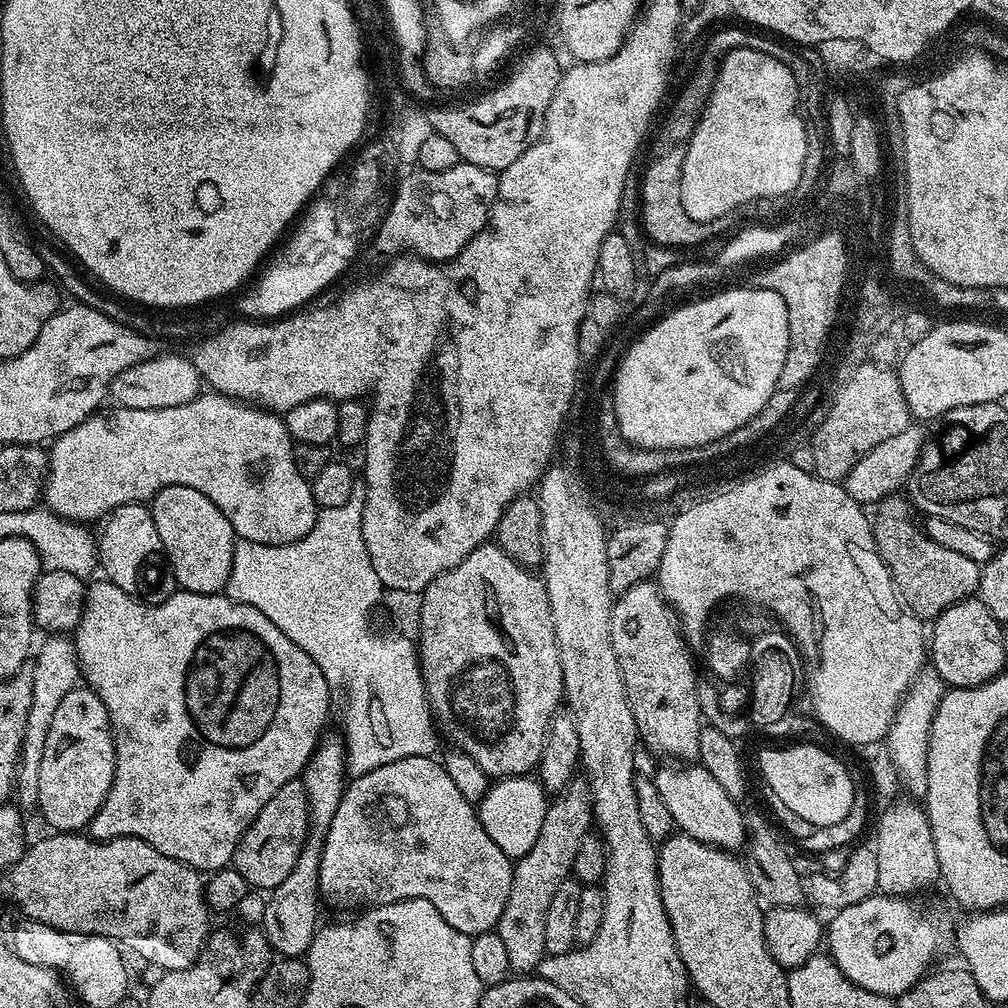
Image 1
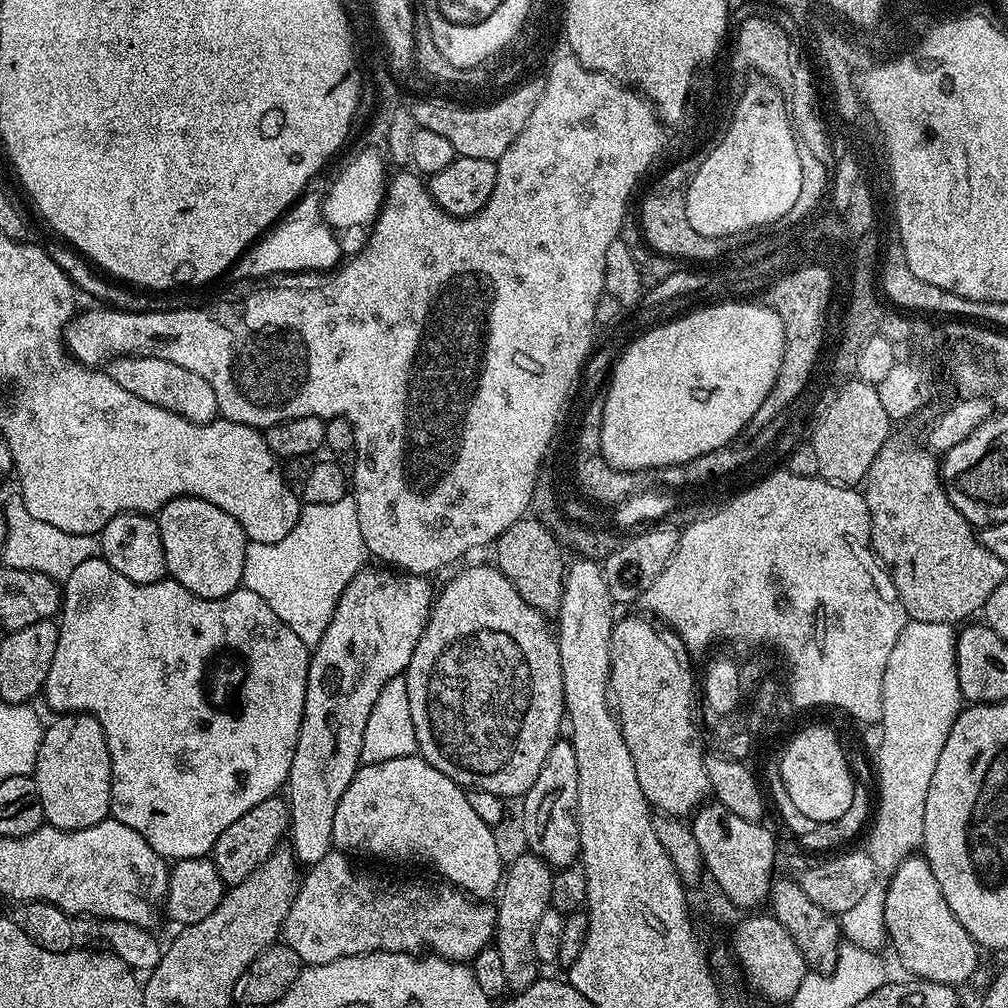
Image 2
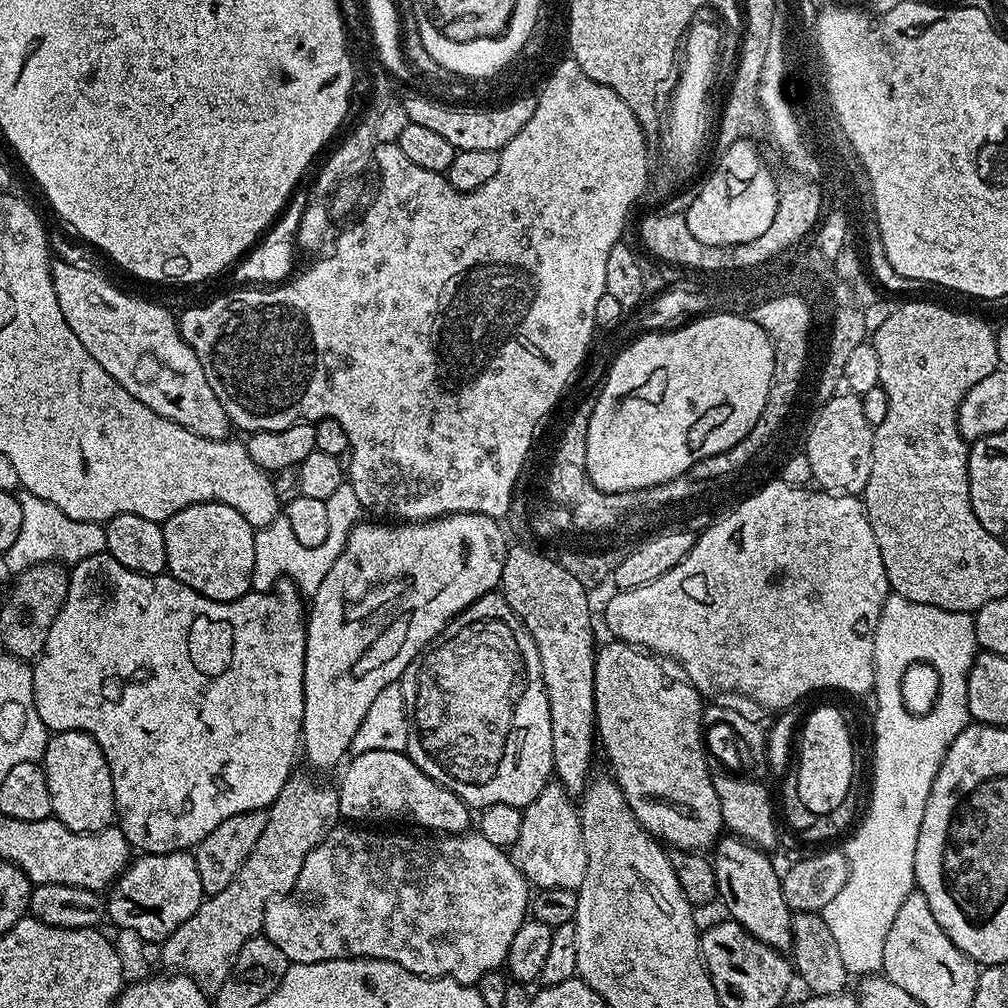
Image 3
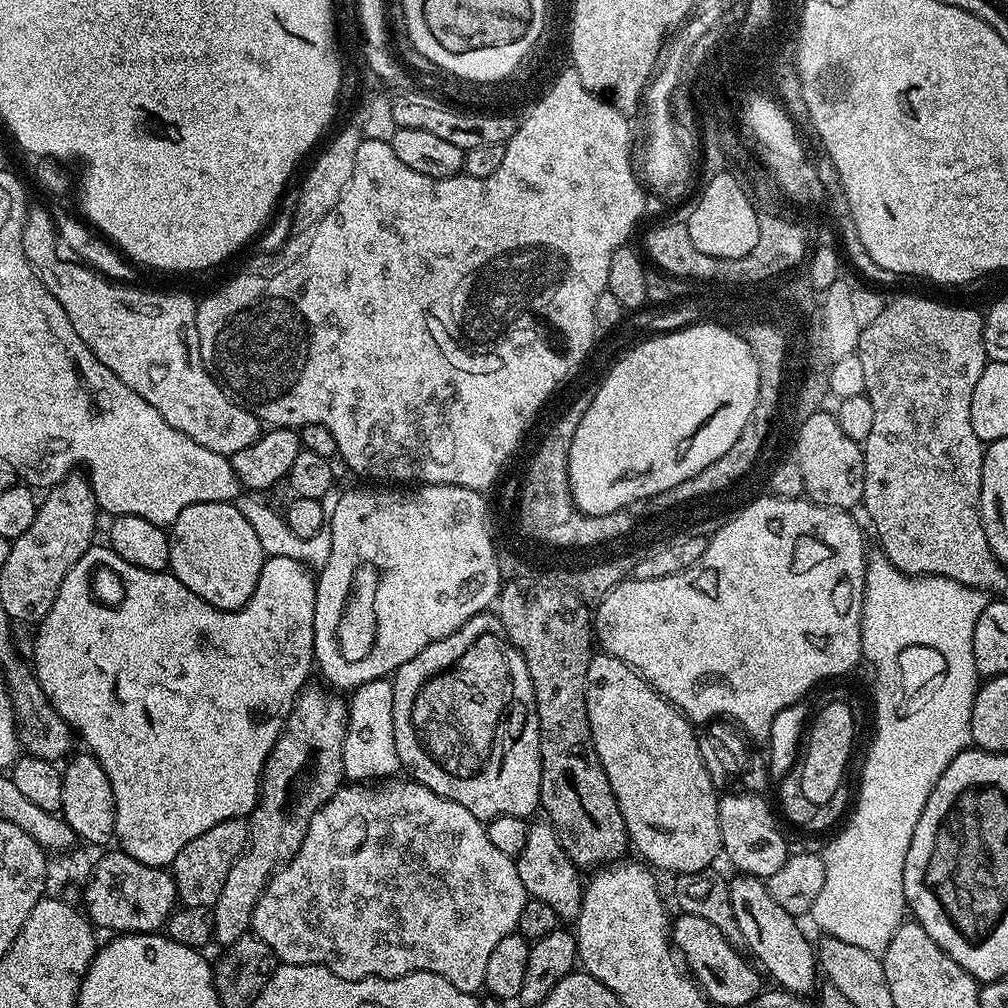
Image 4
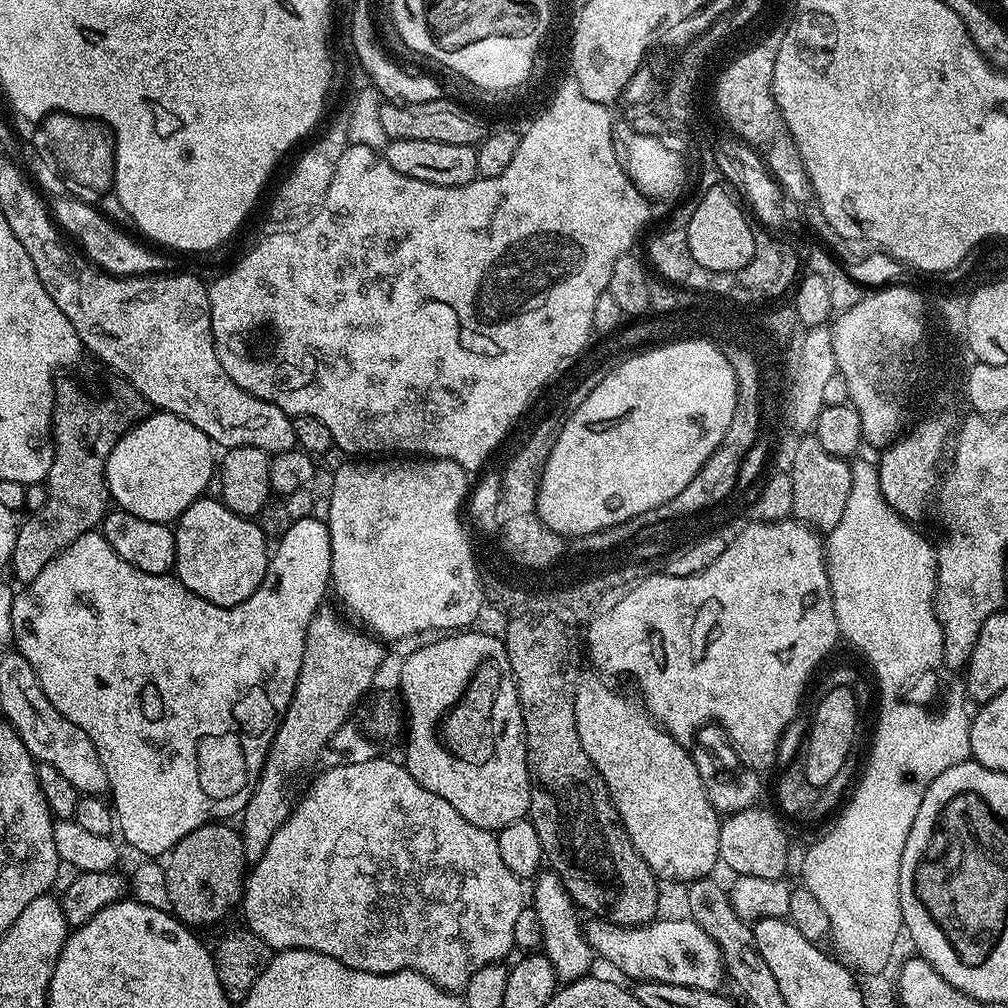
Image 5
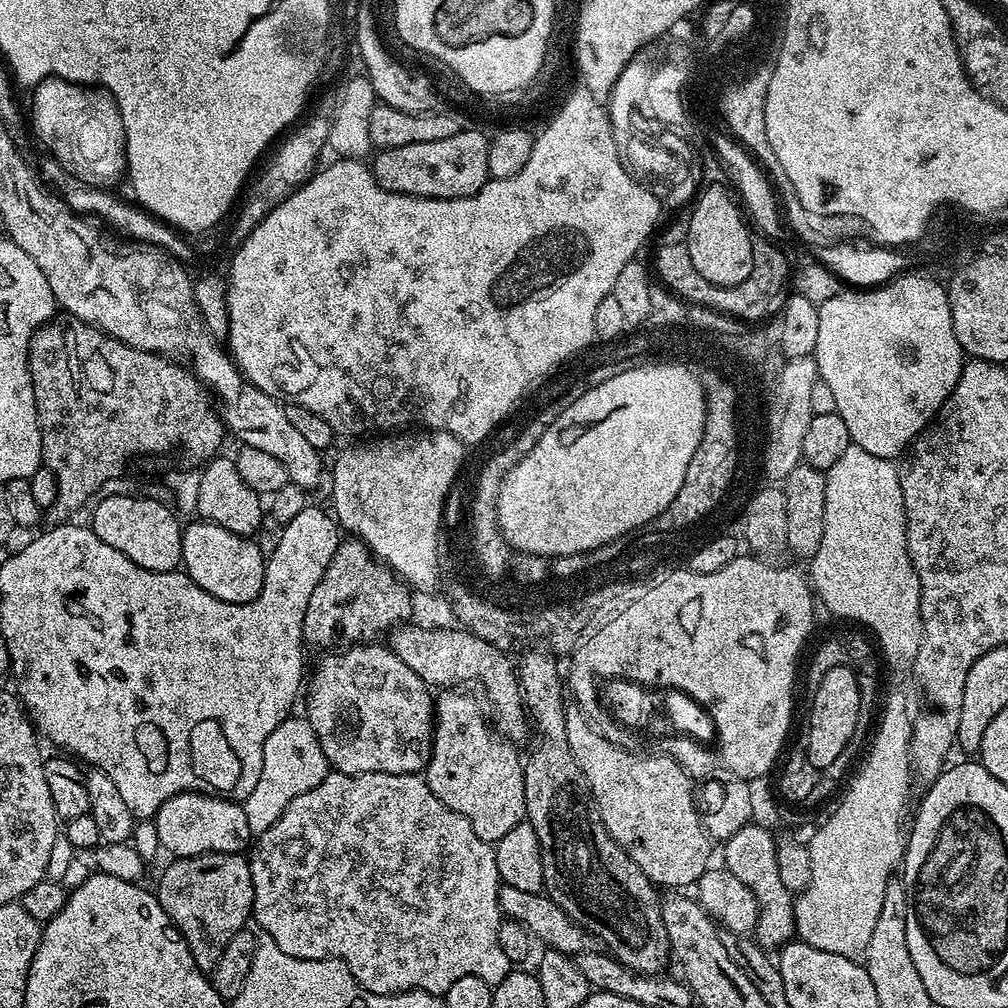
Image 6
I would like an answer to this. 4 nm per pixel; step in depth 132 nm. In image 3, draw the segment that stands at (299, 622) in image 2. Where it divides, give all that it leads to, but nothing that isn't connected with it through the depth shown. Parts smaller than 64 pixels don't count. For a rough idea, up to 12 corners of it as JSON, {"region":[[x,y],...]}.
{"region":[[344,483],[325,500],[320,546],[294,538],[284,514],[255,529],[252,588],[287,578],[301,593],[322,586],[362,516]]}

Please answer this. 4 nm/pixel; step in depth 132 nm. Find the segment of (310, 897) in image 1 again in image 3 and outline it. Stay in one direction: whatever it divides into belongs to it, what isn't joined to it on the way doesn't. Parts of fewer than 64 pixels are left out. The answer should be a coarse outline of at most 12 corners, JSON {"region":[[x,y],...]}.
{"region":[[499,519],[358,522],[306,612],[302,756],[332,768],[497,591]]}

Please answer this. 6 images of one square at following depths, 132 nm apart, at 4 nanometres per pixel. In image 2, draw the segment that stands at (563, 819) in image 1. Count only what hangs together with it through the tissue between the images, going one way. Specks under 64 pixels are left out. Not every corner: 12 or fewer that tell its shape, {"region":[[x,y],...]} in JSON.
{"region":[[526,854],[507,865],[494,946],[508,992],[541,979],[534,930],[552,903],[553,869]]}

